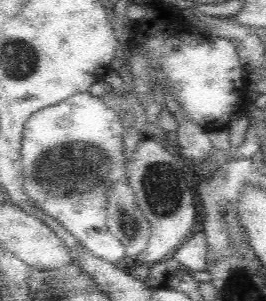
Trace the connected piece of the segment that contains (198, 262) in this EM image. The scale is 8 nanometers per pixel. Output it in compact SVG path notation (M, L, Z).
M203 231L193 232L183 244L179 244L173 256L180 262L182 268L195 271L207 269L208 246L206 234Z

